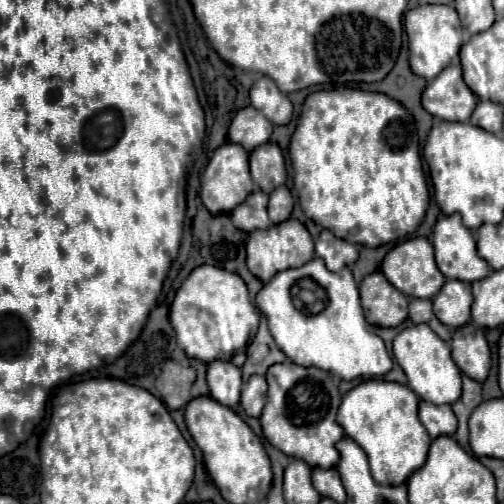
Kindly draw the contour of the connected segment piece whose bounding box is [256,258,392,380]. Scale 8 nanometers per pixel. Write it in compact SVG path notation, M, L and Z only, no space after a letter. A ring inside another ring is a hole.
M312 258L300 268L278 272L258 292L256 304L258 310L266 314L270 334L274 336L278 348L282 348L288 360L294 360L296 364L314 364L332 372L340 380L352 380L358 376L382 376L392 368L392 358L388 356L382 338L372 332L372 326L364 318L358 286L350 268L330 272L322 258ZM300 278L312 278L326 290L328 302L318 314L304 314L294 306L290 288Z

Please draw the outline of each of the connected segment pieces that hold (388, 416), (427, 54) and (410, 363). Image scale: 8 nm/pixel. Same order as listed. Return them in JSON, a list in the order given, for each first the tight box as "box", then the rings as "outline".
[{"box":[338,380,430,484],"outline":[[[364,380],[342,396],[338,424],[366,452],[370,472],[380,484],[400,484],[426,462],[430,434],[418,420],[418,396],[400,382]]]},{"box":[404,4,464,80],"outline":[[[420,4],[406,12],[404,28],[408,34],[408,62],[410,70],[426,80],[436,78],[446,66],[454,64],[464,44],[464,30],[460,26],[458,14],[446,4]]]},{"box":[394,324,462,404],"outline":[[[426,324],[402,330],[394,338],[394,356],[408,378],[408,386],[422,400],[430,404],[454,404],[462,394],[462,374],[450,356],[450,346],[432,328],[426,328]]]}]

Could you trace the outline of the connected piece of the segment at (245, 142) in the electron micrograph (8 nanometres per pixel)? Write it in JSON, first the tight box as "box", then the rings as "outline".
{"box":[228,106,272,152],"outline":[[[246,106],[236,112],[228,128],[228,140],[242,144],[248,152],[254,150],[258,144],[268,142],[272,134],[272,122],[262,116],[254,106]]]}

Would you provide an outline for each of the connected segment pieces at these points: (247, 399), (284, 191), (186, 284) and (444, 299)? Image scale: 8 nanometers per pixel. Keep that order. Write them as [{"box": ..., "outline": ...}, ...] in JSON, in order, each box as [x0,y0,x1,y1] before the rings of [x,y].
[{"box":[240,376,266,416],"outline":[[[250,376],[248,384],[244,386],[242,390],[242,396],[240,396],[240,402],[246,410],[248,416],[260,416],[264,404],[266,404],[266,378],[264,376]]]},{"box":[268,186,292,224],"outline":[[[278,186],[270,192],[270,206],[268,206],[270,220],[274,224],[280,224],[282,220],[288,220],[292,214],[292,194],[286,186]]]},{"box":[170,264,260,362],"outline":[[[210,264],[196,266],[178,288],[170,306],[170,322],[176,330],[178,346],[202,362],[230,360],[234,352],[246,348],[250,330],[258,328],[260,314],[248,296],[244,280],[224,268]]]},{"box":[432,280,470,328],"outline":[[[446,280],[440,292],[432,298],[434,314],[442,324],[450,324],[450,328],[460,328],[470,320],[470,282],[462,280]]]}]

